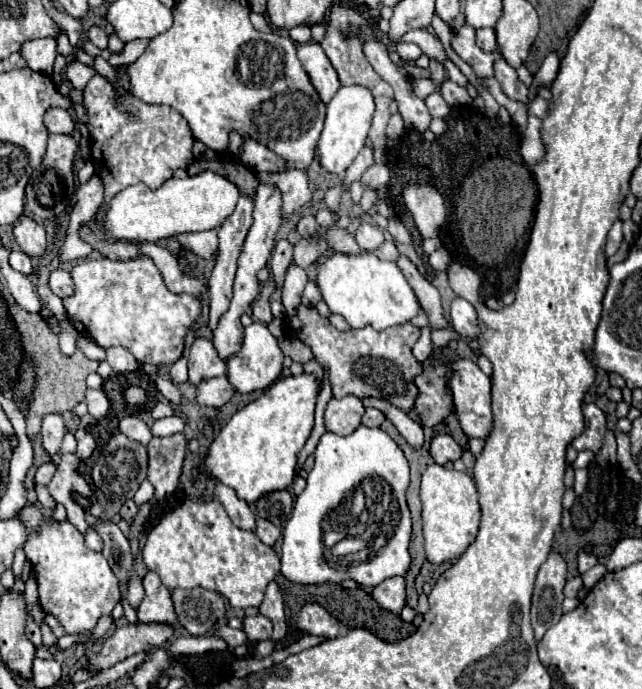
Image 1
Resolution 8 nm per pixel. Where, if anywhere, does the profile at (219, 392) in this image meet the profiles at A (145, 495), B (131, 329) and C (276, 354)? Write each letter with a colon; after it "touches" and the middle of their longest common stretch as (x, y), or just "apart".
A: apart
B: apart
C: touches (230, 383)

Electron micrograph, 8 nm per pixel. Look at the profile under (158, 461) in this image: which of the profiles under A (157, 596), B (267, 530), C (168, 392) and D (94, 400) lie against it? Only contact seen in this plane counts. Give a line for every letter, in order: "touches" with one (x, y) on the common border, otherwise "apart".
A: apart
B: apart
C: apart
D: apart

